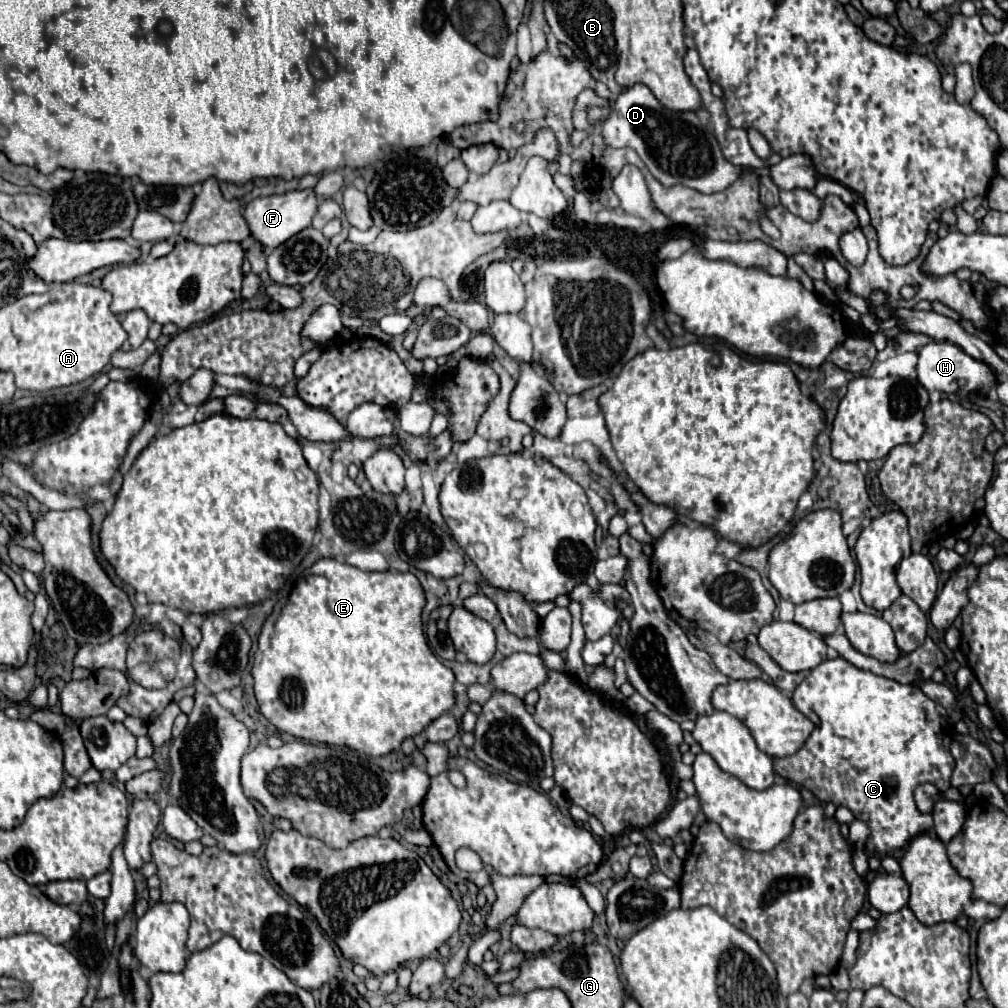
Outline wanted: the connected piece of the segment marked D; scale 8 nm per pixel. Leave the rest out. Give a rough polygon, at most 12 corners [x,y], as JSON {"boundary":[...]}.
{"boundary":[[644,84],[616,98],[602,136],[634,148],[662,186],[714,194],[742,174],[700,114]]}

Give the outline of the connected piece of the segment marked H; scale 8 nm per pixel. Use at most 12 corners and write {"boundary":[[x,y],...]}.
{"boundary":[[952,342],[918,352],[926,390],[986,398],[994,370]]}

